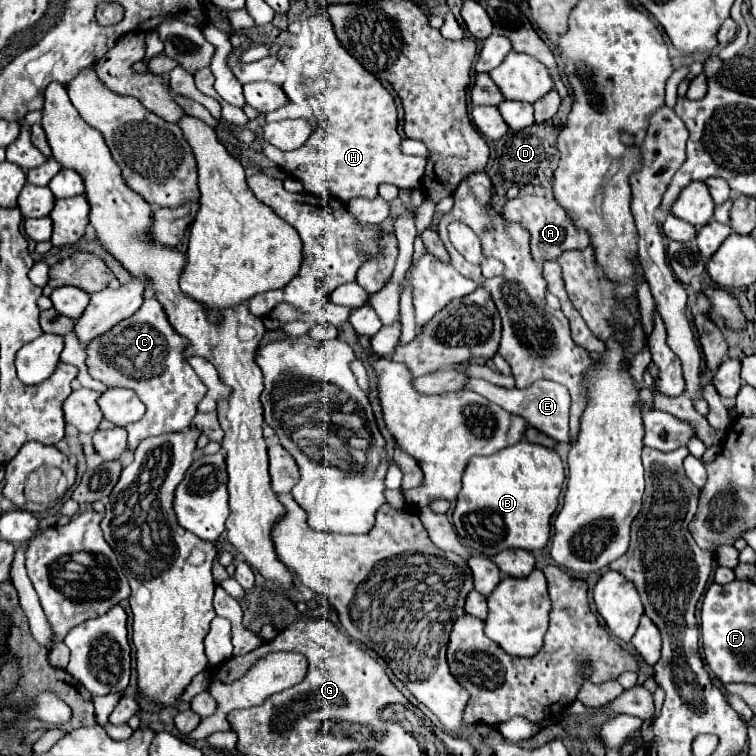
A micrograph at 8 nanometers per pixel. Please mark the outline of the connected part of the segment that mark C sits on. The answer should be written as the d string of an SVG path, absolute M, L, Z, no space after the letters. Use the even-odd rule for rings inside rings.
M144 299L142 307L132 317L120 321L104 333L104 337L96 337L96 341L88 345L88 373L108 387L128 387L136 391L140 401L146 405L144 417L126 425L130 451L136 451L142 439L180 433L190 427L190 421L196 415L196 405L206 395L206 385L184 361L184 347L186 341L174 333L156 299Z

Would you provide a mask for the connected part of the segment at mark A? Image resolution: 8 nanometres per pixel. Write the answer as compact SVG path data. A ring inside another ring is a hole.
M516 197L516 199L510 199L504 205L500 215L502 215L502 219L506 219L510 223L518 223L524 229L528 229L528 233L530 233L530 253L532 253L532 259L536 263L554 261L564 251L588 247L588 235L586 233L576 233L576 229L572 229L572 221L568 221L564 209L560 209L560 205L556 205L554 199L550 201L550 199L544 199L544 197Z

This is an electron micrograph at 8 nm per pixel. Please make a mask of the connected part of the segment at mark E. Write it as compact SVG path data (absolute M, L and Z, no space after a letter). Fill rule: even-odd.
M468 379L466 381L466 389L476 391L480 395L484 395L488 401L500 405L502 409L516 413L520 417L526 419L526 423L530 427L536 427L538 431L546 433L548 437L556 439L556 441L568 441L568 411L570 411L570 395L568 391L552 381L536 381L534 385L530 385L530 389L504 389L504 387L496 387L484 379Z

